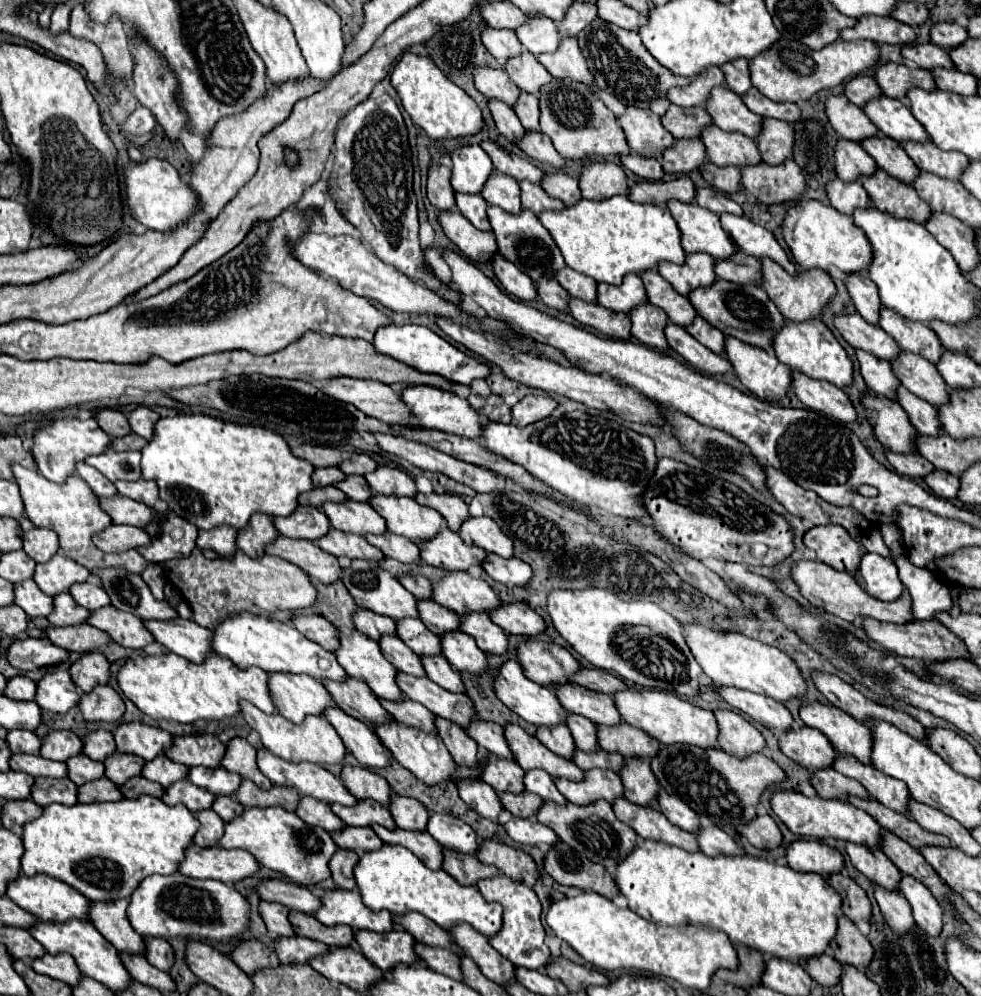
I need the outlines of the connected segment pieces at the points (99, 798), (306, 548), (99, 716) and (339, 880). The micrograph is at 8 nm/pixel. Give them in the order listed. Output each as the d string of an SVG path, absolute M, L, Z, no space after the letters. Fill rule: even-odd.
M107 777L79 787L79 803L103 803L103 801L119 801L119 799L123 799L119 787Z
M281 535L265 551L269 555L277 555L285 561L299 565L301 569L305 569L311 575L313 581L321 581L323 585L335 583L343 573L337 557L325 553L311 541L297 541L297 539L287 539Z
M97 685L91 693L85 693L79 701L85 721L113 723L125 715L125 703L119 693L109 685Z
M337 849L337 853L331 857L331 873L335 879L335 885L347 891L357 889L355 885L355 875L353 869L359 863L359 853L347 851L347 849Z

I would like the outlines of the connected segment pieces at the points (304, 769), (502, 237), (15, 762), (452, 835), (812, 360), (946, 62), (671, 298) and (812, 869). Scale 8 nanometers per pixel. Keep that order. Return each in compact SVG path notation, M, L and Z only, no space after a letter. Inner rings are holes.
M261 749L257 751L257 765L261 769L263 775L267 775L267 779L273 783L273 785L283 785L283 787L293 787L297 789L301 795L307 795L307 797L313 797L313 799L319 799L319 801L325 801L329 805L333 803L341 803L341 805L357 805L357 799L349 793L349 789L339 781L339 777L331 775L327 769L319 767L319 765L313 765L313 763L287 763L279 757L275 757L273 753L269 753L267 749Z
M489 207L487 209L493 233L497 237L497 245L499 245L499 253L511 261L513 265L517 265L523 273L527 273L533 281L539 281L543 277L555 277L555 273L565 265L563 255L559 251L559 247L553 243L553 237L547 233L547 229L541 225L541 221L537 219L535 213L523 209L519 215L511 215L499 207Z
M17 753L11 757L11 769L13 771L23 771L31 777L67 777L67 765L59 763L59 761L51 761L45 759L41 755L25 755L25 753Z
M431 813L429 823L427 823L427 831L447 849L459 851L459 853L467 853L467 855L477 855L479 851L479 839L475 835L475 831L471 831L471 827L461 821L455 819L451 815L441 815L441 813Z
M787 321L779 335L775 337L773 349L777 353L777 359L791 369L813 377L813 379L825 379L835 387L849 387L853 383L853 361L845 353L845 349L839 345L835 335L823 325L823 321L805 321L805 323L793 323Z
M927 43L927 45L907 45L903 47L903 57L907 61L913 61L917 67L921 69L935 69L935 67L943 67L943 69L955 69L955 63L951 61L949 53L943 51L939 45Z
M657 269L653 271L647 271L647 273L641 273L641 279L645 283L645 289L647 289L647 299L651 305L657 305L661 307L669 321L679 325L679 327L687 327L691 325L693 317L697 315L697 309L691 305L689 297L683 297L679 295L661 275Z
M795 841L787 847L787 863L795 871L803 873L819 873L829 877L833 873L841 873L845 867L843 855L819 841Z

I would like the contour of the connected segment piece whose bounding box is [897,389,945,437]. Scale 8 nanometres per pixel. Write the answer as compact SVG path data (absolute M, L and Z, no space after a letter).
M899 389L897 403L907 411L911 423L917 427L917 431L921 435L933 435L933 437L935 435L945 435L943 425L939 425L937 409L931 403L915 397L907 389Z

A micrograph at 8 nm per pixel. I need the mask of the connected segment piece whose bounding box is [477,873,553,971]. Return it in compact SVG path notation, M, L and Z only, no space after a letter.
M497 875L493 879L483 879L477 883L481 895L489 903L499 903L503 907L503 927L501 931L489 939L489 943L505 957L509 959L515 967L525 967L533 971L543 971L551 963L553 955L549 947L545 945L545 927L541 923L541 903L531 887L525 883L515 883L505 875Z

